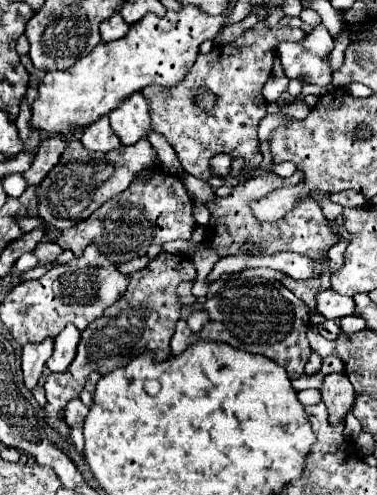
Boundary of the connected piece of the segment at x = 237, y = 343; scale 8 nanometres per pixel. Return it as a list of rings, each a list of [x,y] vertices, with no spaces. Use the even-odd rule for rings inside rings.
[[[236,277],[224,281],[222,289],[208,301],[182,307],[182,317],[172,337],[172,355],[182,353],[198,339],[224,341],[236,349],[244,349],[248,353],[260,353],[276,361],[288,371],[290,379],[298,379],[304,375],[304,365],[308,363],[312,351],[306,339],[308,325],[310,325],[308,307],[290,289],[286,289],[282,281],[270,281],[262,277],[250,277],[250,279]],[[194,311],[204,311],[210,317],[208,323],[198,333],[192,333],[186,323],[188,315]]]

